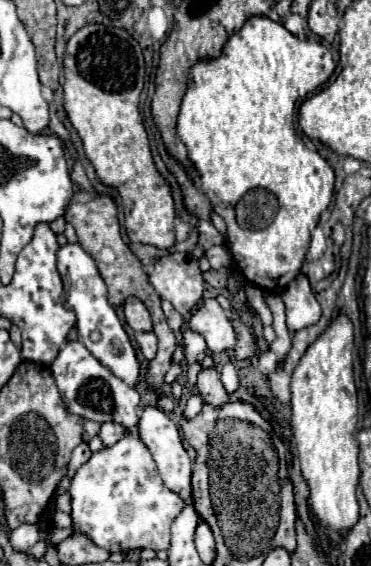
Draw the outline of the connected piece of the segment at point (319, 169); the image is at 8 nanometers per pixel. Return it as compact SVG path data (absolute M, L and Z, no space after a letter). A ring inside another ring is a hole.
M250 17L244 27L234 33L224 49L222 55L210 63L198 63L192 67L190 71L190 81L188 81L188 91L182 99L182 107L180 107L180 115L178 115L178 137L182 139L182 143L188 149L188 157L194 163L200 181L202 181L202 189L206 191L206 195L212 201L214 211L226 221L228 227L228 249L234 257L236 269L242 273L242 277L254 285L258 285L264 291L272 291L272 293L282 293L290 281L294 281L294 277L300 273L300 267L304 263L304 257L308 253L308 245L310 245L310 233L314 231L314 227L318 225L320 213L330 205L332 195L334 195L334 171L332 167L318 155L316 149L310 149L304 145L302 137L296 133L294 129L294 107L298 99L304 99L306 95L310 95L312 91L316 91L322 83L326 83L330 79L330 75L334 73L336 65L332 59L332 53L318 41L302 41L298 37L294 37L290 31L284 29L284 25L270 21L268 17ZM246 195L248 203L246 203L246 223L238 223L236 221L236 205L238 201Z

